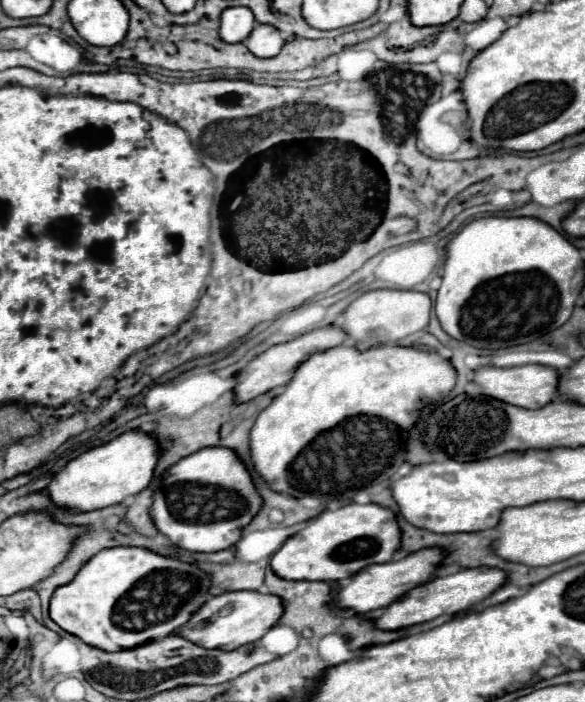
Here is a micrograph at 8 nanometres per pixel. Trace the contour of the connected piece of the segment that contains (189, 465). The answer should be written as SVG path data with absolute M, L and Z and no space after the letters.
M201 449L201 453L191 453L171 465L161 475L161 487L153 495L149 515L159 533L163 533L173 545L193 551L193 553L211 553L235 545L241 539L241 529L257 515L261 509L261 497L257 495L251 475L245 465L237 459L231 449Z

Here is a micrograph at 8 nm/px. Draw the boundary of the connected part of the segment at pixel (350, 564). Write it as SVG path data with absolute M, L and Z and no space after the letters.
M349 503L339 509L325 509L321 511L307 527L291 535L279 551L271 557L271 569L277 577L281 579L303 579L303 581L339 581L347 579L353 573L361 571L365 565L371 563L385 563L389 561L395 551L399 549L401 541L401 531L395 519L395 513L381 507L381 505L359 505L359 503Z

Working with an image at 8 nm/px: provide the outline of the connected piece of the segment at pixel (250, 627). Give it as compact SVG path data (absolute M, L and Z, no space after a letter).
M233 591L233 593L221 593L205 601L193 617L181 629L175 631L175 635L185 637L187 641L193 641L195 645L201 645L205 649L221 649L221 651L233 651L241 645L253 643L259 637L263 637L283 615L283 603L279 597L269 593L257 593L257 591Z

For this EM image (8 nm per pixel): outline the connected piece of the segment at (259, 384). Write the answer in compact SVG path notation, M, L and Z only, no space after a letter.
M323 327L323 329L315 329L311 333L305 333L301 337L295 337L287 343L279 343L279 345L273 345L269 347L267 351L259 353L257 357L253 357L241 371L235 373L235 387L233 387L233 393L237 397L237 401L251 401L253 397L259 397L263 393L267 393L269 389L275 389L275 387L281 387L281 385L287 385L293 377L293 373L297 371L297 367L307 361L313 353L321 353L325 349L331 349L331 347L337 347L341 345L343 341L347 339L347 335L337 329L337 327Z

